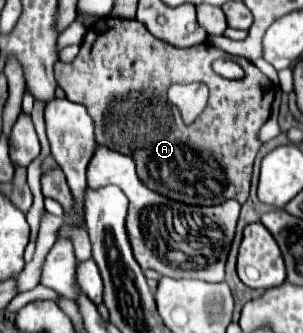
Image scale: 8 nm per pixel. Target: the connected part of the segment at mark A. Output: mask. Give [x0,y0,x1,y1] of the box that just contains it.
[55,18,275,206]

